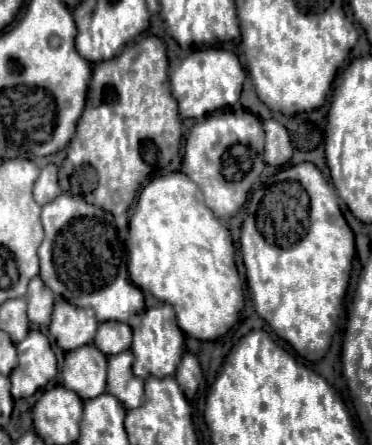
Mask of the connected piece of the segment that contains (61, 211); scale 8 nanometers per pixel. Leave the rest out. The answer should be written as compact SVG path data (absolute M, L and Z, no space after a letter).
M68 193L58 195L52 203L42 207L42 225L46 231L44 243L38 249L40 255L40 277L52 289L54 295L66 299L68 303L84 309L92 309L96 319L102 321L128 321L130 315L144 311L144 295L142 291L128 279L126 271L126 249L118 239L114 217L96 207L86 203L80 197L72 197Z

